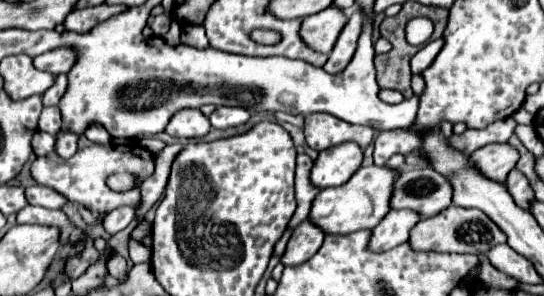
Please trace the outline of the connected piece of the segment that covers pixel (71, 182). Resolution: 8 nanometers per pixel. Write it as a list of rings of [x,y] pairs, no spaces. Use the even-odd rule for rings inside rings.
[[[130,143],[130,145],[90,145],[86,149],[80,149],[74,157],[70,159],[62,159],[56,153],[50,153],[46,157],[36,157],[32,161],[30,167],[30,175],[36,183],[46,185],[58,193],[62,193],[68,201],[72,203],[80,203],[84,207],[88,207],[92,213],[110,213],[116,207],[122,205],[130,205],[130,207],[138,207],[140,203],[140,181],[136,189],[130,189],[128,193],[114,193],[112,189],[108,189],[106,185],[106,177],[110,173],[116,171],[130,171],[136,173],[140,177],[140,181],[144,181],[144,177],[150,177],[154,173],[154,155],[140,147],[138,143]]]

